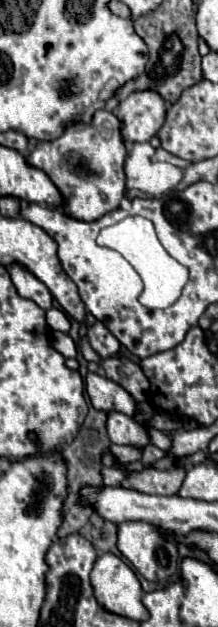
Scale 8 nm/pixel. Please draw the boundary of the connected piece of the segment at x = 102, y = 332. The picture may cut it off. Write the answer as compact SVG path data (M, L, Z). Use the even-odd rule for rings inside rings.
M95 322L95 324L89 328L87 340L89 340L91 348L93 348L101 358L111 358L121 354L121 344L101 322Z

